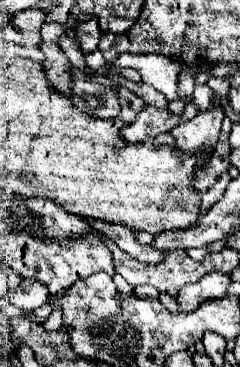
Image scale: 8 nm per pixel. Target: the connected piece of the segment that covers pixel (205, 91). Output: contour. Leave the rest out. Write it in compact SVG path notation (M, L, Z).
M198 85L194 89L194 103L204 111L204 109L214 109L214 95L212 95L212 89L208 85Z

